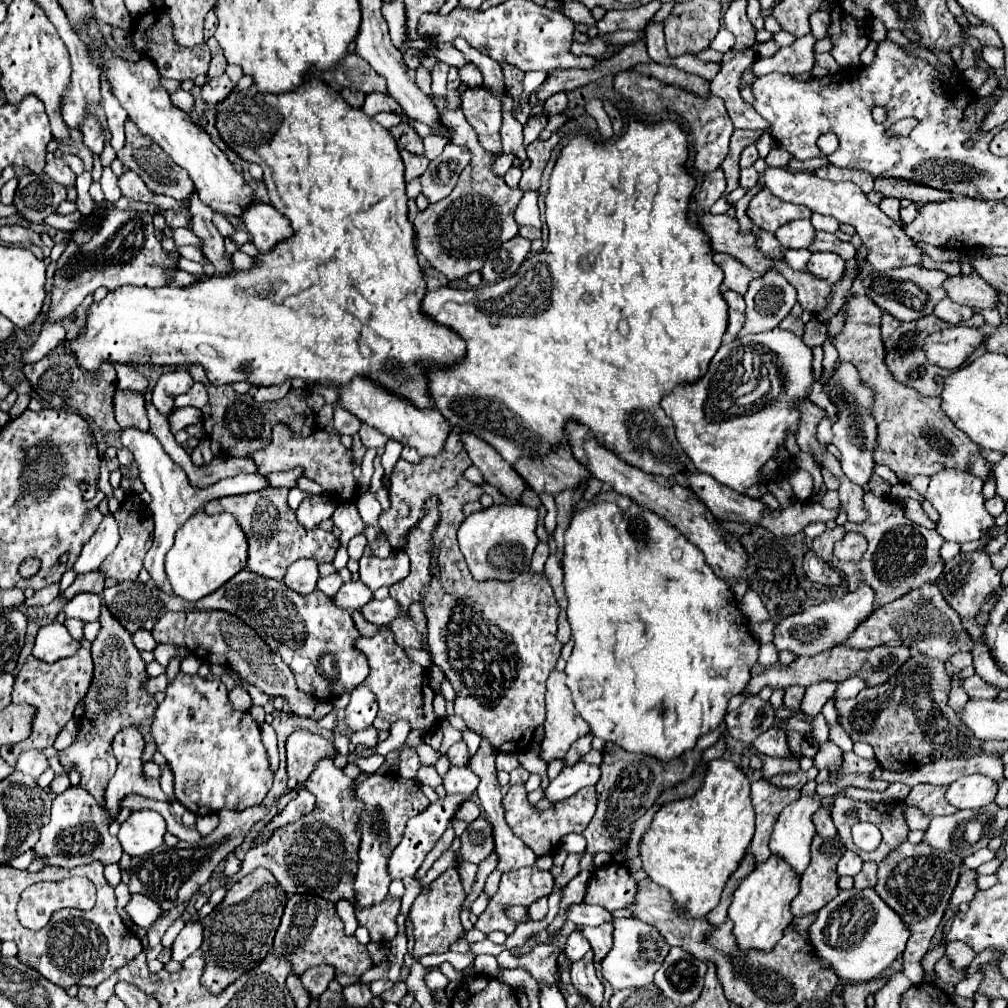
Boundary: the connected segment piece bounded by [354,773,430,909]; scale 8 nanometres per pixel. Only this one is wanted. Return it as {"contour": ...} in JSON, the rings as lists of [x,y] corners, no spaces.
{"contour":[[[372,775],[364,783],[358,785],[356,799],[364,803],[364,815],[358,817],[358,833],[360,833],[360,849],[358,849],[358,871],[354,877],[354,893],[356,907],[374,907],[380,905],[388,893],[390,877],[388,877],[388,857],[394,847],[402,841],[404,827],[408,819],[428,809],[430,801],[422,793],[420,785],[414,779],[404,779],[400,775]]]}

